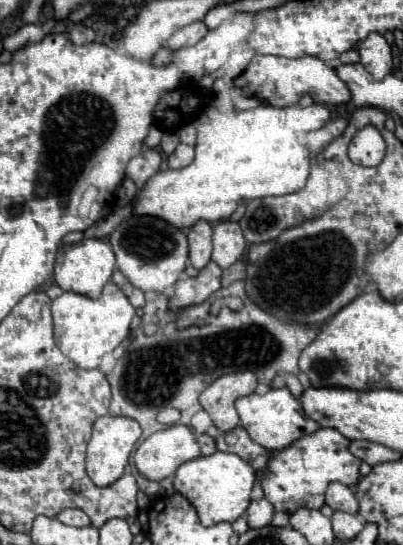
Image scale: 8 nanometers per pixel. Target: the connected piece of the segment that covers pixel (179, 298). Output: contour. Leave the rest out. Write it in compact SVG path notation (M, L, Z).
M209 261L207 267L203 267L197 277L183 277L181 281L175 283L175 293L169 299L169 307L181 309L203 303L209 295L221 289L221 275L223 269L215 261Z

